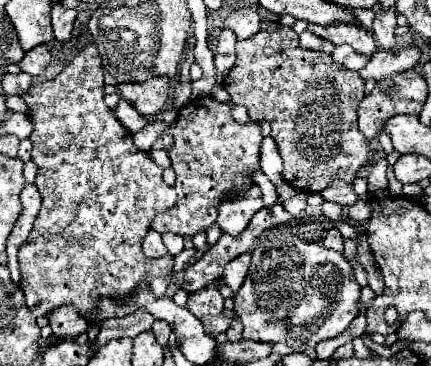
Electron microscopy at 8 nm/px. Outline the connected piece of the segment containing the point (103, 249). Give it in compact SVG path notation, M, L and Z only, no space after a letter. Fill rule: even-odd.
M91 40L53 80L31 86L21 94L23 102L29 106L29 118L33 124L31 160L39 168L35 184L43 196L41 210L35 218L35 224L43 224L43 230L31 230L29 240L19 248L19 288L23 290L25 304L35 318L45 316L59 306L73 304L85 320L99 324L101 318L97 304L101 298L127 300L133 296L133 290L137 290L137 284L173 276L173 256L147 258L141 240L149 232L153 218L159 212L173 208L177 192L163 182L163 168L133 144L127 128L121 126L113 110L105 106L103 86L101 56Z

